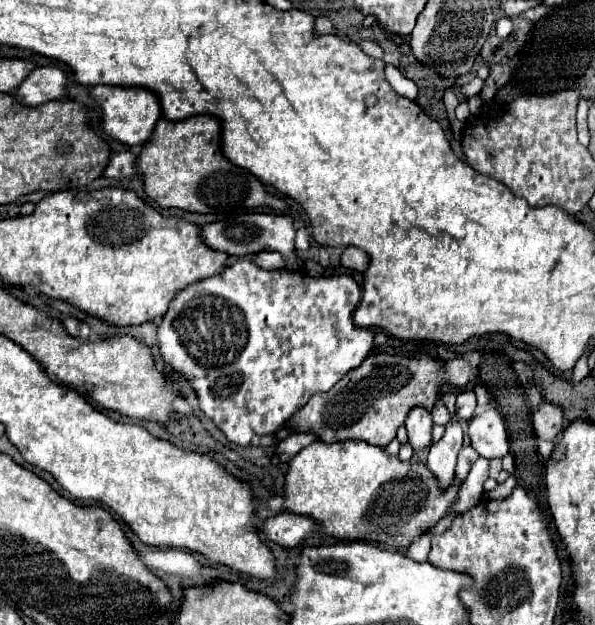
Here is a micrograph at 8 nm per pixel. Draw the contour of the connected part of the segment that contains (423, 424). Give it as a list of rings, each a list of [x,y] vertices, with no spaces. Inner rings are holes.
[[[413,408],[413,412],[409,412],[407,416],[405,428],[409,434],[409,444],[413,446],[415,452],[423,452],[433,444],[433,438],[431,438],[433,420],[431,420],[431,414],[425,412],[425,408]]]

